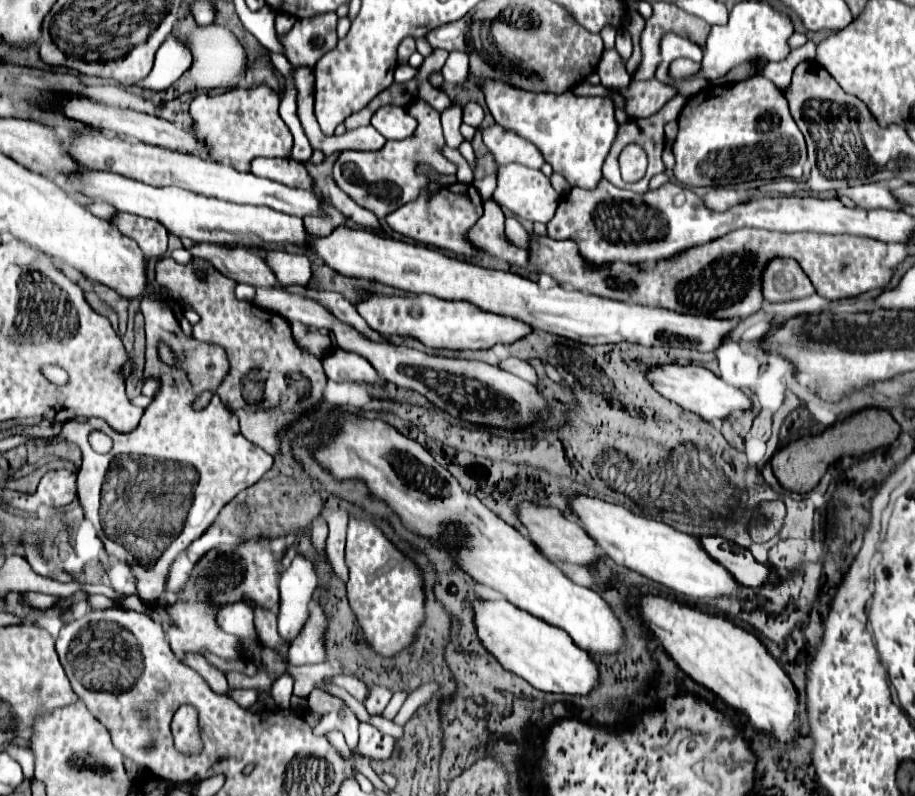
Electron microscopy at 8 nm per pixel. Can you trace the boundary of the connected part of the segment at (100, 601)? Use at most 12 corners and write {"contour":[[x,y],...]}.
{"contour":[[89,595],[87,601],[96,609],[119,608],[104,595]]}

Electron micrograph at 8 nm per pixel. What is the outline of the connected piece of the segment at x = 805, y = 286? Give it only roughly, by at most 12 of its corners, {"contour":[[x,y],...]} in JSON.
{"contour":[[774,258],[762,274],[762,296],[786,302],[814,294],[792,258]]}

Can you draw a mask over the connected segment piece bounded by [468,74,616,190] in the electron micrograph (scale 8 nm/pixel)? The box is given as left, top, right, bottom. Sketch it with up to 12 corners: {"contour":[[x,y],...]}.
{"contour":[[480,82],[494,120],[592,190],[616,138],[602,96]]}

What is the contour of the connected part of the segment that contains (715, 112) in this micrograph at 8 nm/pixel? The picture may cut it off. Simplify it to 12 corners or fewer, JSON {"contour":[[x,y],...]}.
{"contour":[[764,76],[678,116],[684,186],[802,178],[806,142]]}

